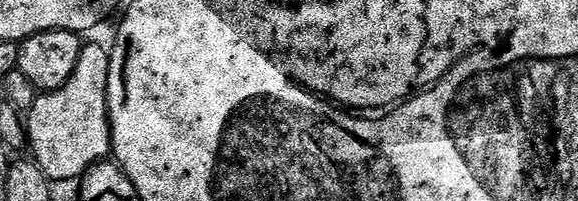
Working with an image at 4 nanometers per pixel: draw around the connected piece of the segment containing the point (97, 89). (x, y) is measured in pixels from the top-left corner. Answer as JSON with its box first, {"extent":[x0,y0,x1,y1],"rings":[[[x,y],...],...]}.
{"extent":[27,44,111,182],"rings":[[[82,44],[79,63],[71,71],[71,79],[63,87],[37,95],[27,113],[27,145],[50,182],[73,181],[85,176],[85,172],[98,161],[104,161],[111,153],[109,132],[109,54],[101,45]]]}

